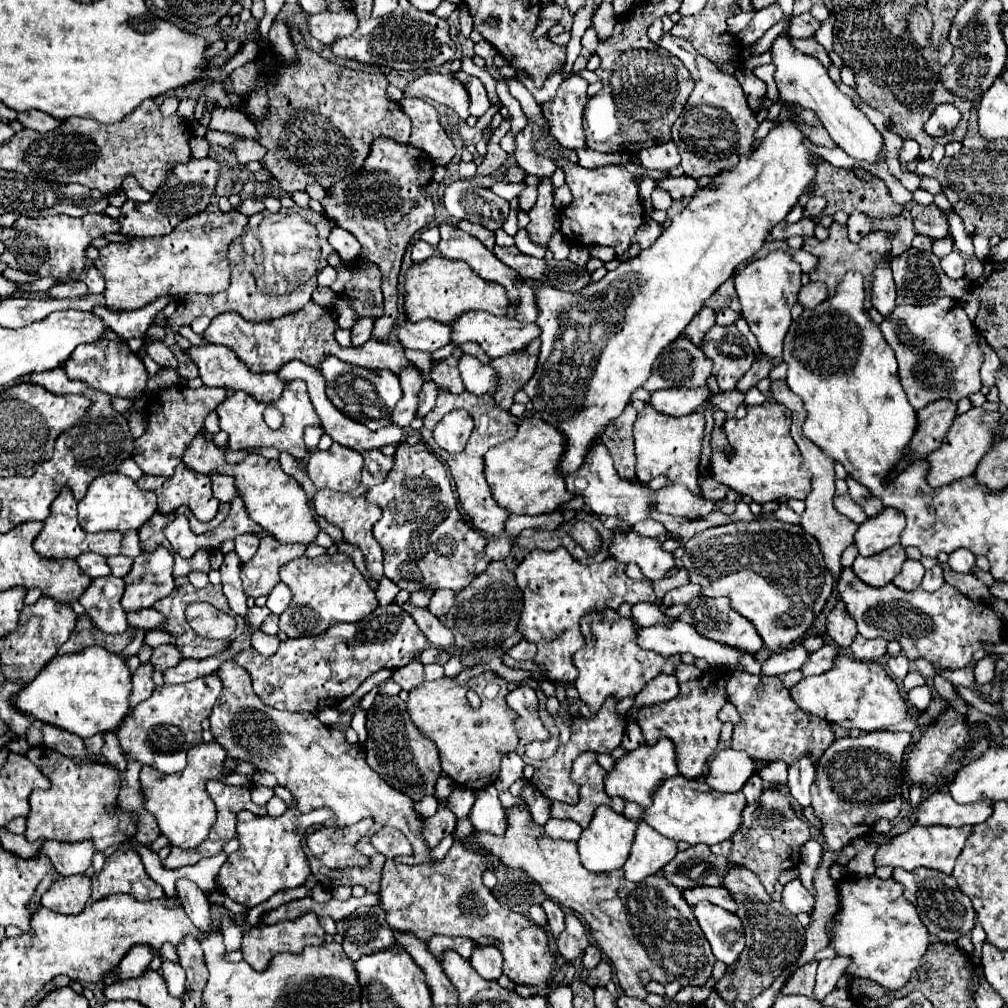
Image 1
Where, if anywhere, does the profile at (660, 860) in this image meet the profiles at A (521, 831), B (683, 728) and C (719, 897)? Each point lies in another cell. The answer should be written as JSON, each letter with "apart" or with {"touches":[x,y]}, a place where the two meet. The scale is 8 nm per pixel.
{"A":{"touches":[632,880]},"B":"apart","C":"apart"}

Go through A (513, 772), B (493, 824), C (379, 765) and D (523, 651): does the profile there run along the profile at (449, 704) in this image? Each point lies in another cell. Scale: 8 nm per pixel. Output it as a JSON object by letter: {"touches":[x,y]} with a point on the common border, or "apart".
{"A":{"touches":[499,765]},"B":{"touches":[483,787]},"C":{"touches":[424,735]},"D":"apart"}

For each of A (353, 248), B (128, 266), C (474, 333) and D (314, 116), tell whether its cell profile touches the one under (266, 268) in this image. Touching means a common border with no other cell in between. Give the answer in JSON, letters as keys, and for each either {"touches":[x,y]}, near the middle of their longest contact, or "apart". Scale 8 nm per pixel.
{"A":{"touches":[331,246]},"B":{"touches":[230,274]},"C":"apart","D":"apart"}

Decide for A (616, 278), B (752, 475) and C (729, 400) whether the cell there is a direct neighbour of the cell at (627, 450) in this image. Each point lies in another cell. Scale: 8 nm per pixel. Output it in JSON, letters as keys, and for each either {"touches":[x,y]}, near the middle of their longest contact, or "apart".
{"A":{"touches":[614,418]},"B":"apart","C":"apart"}

